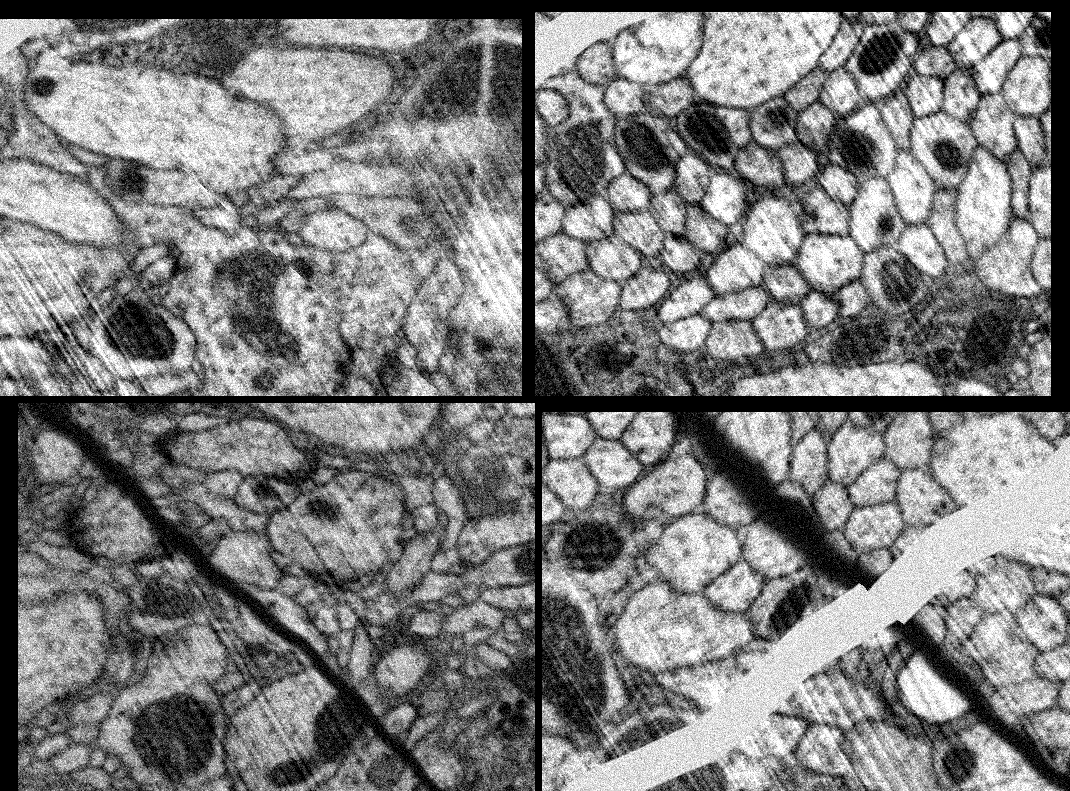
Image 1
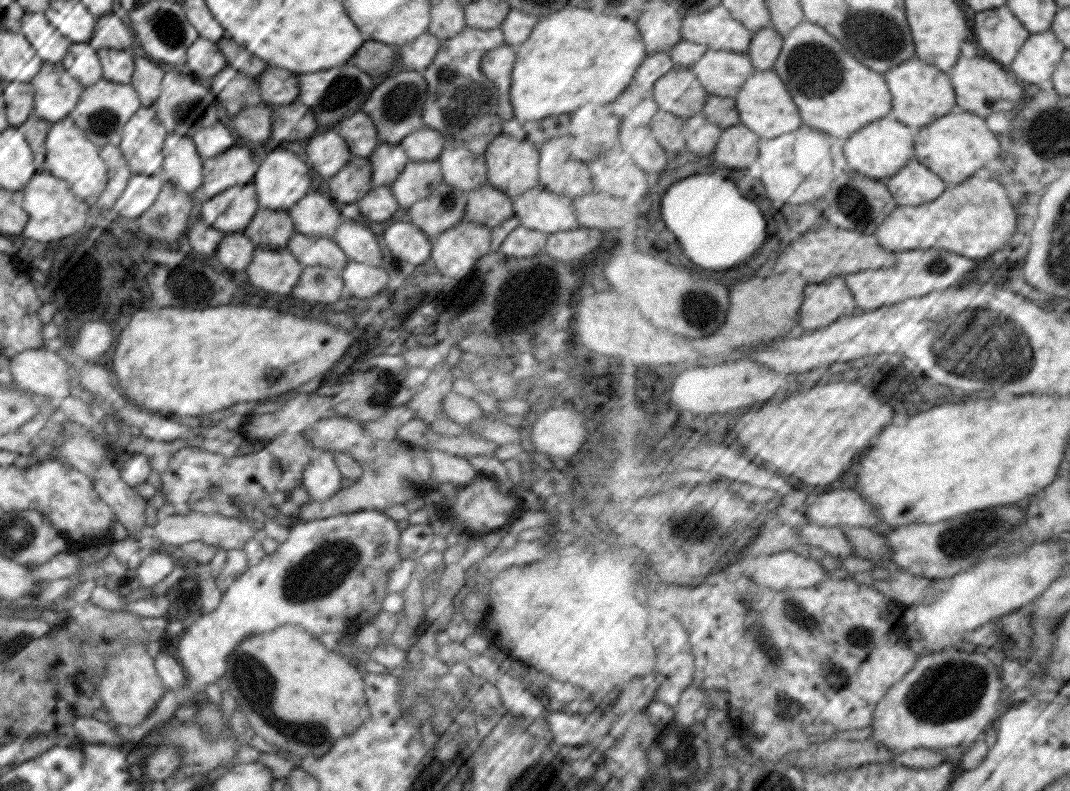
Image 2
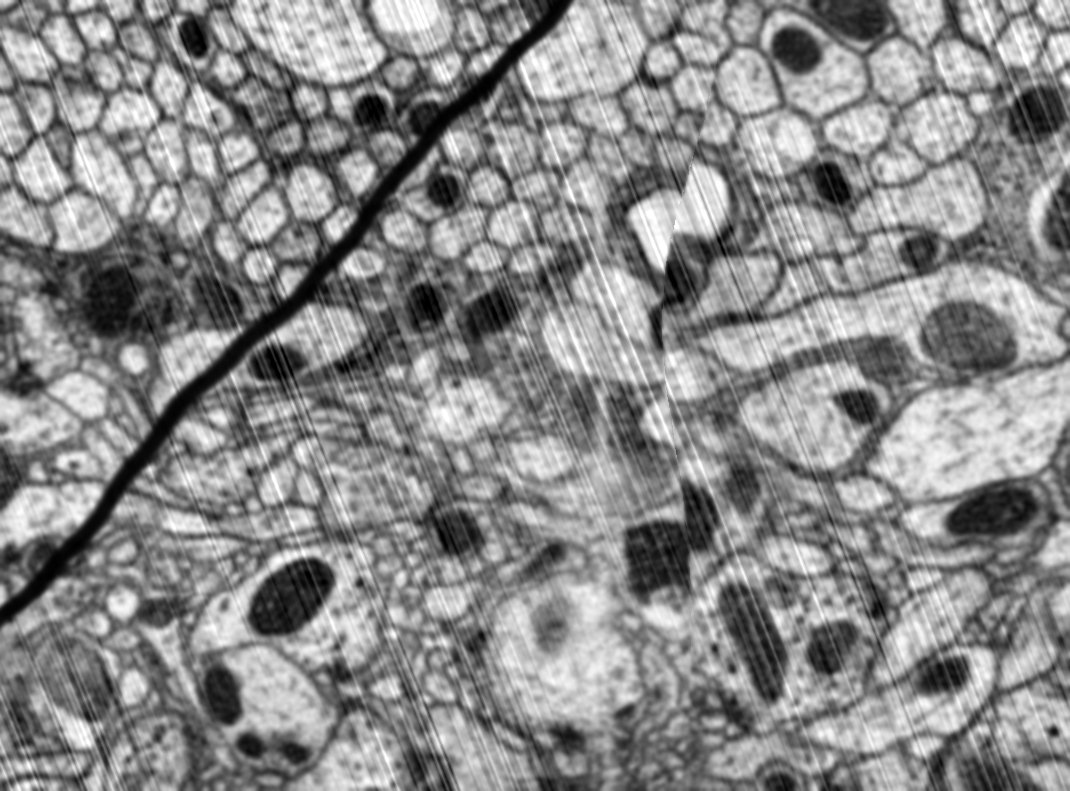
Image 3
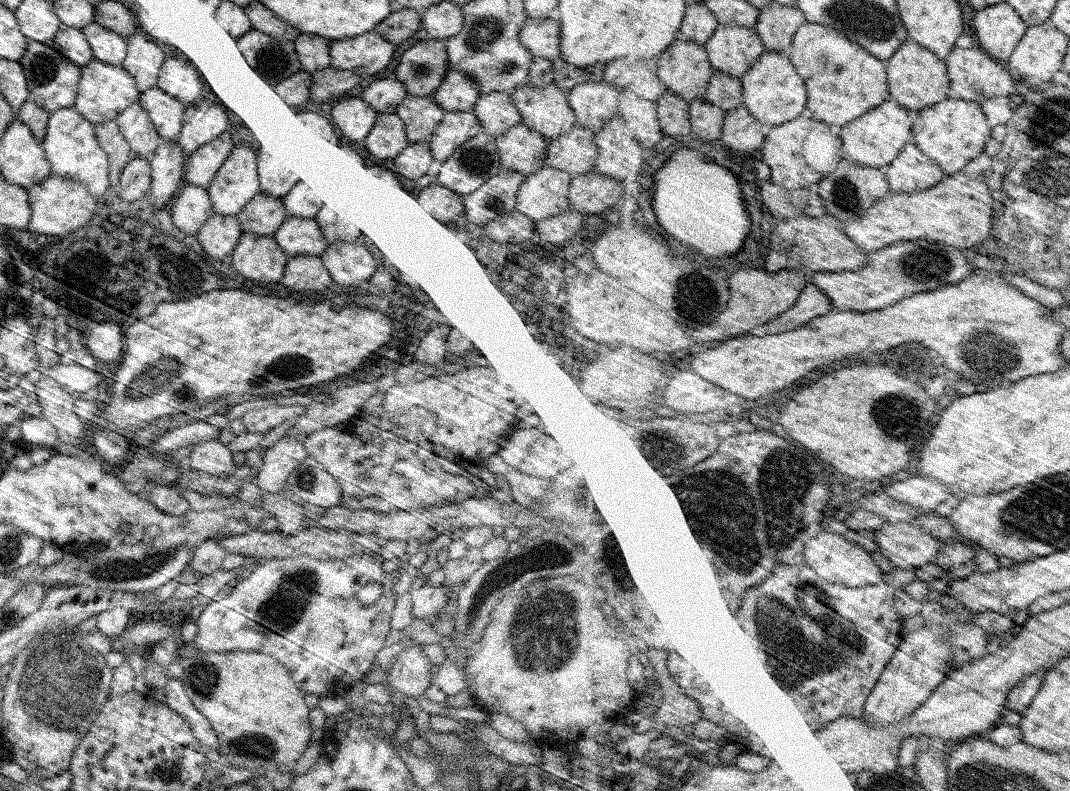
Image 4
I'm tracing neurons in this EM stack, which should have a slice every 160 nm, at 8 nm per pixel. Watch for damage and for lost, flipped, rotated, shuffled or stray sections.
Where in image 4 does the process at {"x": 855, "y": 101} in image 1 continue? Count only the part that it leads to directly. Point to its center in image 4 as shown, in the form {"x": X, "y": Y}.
{"x": 229, "y": 19}

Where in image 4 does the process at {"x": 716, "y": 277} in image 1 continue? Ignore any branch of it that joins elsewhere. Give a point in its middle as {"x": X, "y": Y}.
{"x": 307, "y": 198}

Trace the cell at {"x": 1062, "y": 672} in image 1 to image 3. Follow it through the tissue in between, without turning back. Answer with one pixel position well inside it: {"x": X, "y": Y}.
{"x": 541, "y": 187}

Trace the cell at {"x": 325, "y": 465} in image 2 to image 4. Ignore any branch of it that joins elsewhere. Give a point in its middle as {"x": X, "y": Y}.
{"x": 282, "y": 457}

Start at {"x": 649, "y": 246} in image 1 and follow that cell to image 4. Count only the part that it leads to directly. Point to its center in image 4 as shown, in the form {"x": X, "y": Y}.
{"x": 456, "y": 127}

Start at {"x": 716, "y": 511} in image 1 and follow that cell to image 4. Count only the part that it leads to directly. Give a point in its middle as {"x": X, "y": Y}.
{"x": 917, "y": 78}

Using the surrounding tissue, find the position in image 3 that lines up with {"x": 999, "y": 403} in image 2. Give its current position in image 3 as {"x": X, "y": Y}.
{"x": 982, "y": 392}

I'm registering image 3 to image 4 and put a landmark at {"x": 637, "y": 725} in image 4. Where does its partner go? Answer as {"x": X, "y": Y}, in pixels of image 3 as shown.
{"x": 655, "y": 727}

